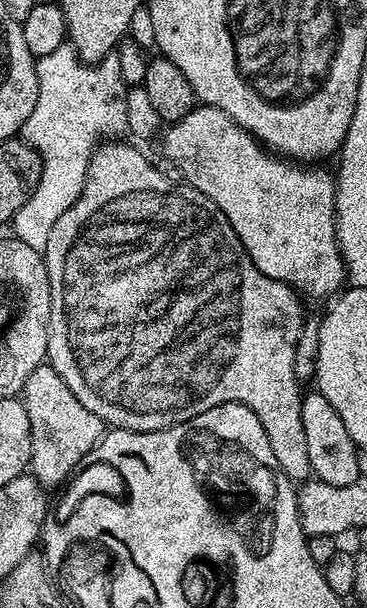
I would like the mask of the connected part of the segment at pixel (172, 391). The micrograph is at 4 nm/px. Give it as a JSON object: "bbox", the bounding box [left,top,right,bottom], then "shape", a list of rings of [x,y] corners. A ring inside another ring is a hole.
{"bbox":[43,139,313,483],"shape":[[[109,139],[98,145],[93,150],[93,158],[89,160],[87,175],[85,176],[85,186],[79,195],[79,199],[75,199],[75,203],[71,208],[63,211],[63,215],[59,215],[59,219],[55,222],[55,227],[51,227],[51,235],[47,238],[47,247],[43,254],[45,266],[47,267],[47,279],[51,283],[51,319],[49,320],[49,338],[47,339],[48,364],[52,365],[53,370],[61,376],[63,383],[67,383],[67,387],[71,387],[75,399],[79,399],[79,403],[83,403],[83,407],[87,407],[87,411],[95,411],[95,415],[99,415],[99,419],[109,427],[128,429],[139,433],[146,433],[152,429],[171,429],[184,426],[187,421],[199,415],[200,412],[208,411],[211,407],[215,407],[216,404],[221,404],[224,401],[245,404],[251,411],[255,411],[255,415],[259,415],[259,420],[263,423],[264,430],[267,431],[268,442],[271,443],[275,459],[278,460],[278,467],[285,473],[286,478],[290,482],[297,481],[296,483],[304,483],[310,480],[313,468],[311,467],[311,459],[307,459],[307,439],[303,435],[303,411],[301,410],[303,389],[295,375],[295,345],[299,343],[299,335],[307,324],[305,313],[301,310],[301,304],[303,304],[302,298],[296,289],[292,289],[289,285],[284,285],[267,275],[263,275],[263,271],[259,271],[259,267],[255,267],[255,263],[251,263],[251,259],[247,255],[247,251],[243,247],[239,235],[235,235],[231,223],[227,223],[227,215],[223,215],[223,211],[219,211],[219,207],[215,207],[215,203],[211,203],[211,199],[207,199],[207,195],[203,195],[198,189],[194,189],[188,183],[173,183],[165,187],[169,189],[161,189],[163,178],[161,172],[157,170],[156,164],[152,160],[148,161],[136,149],[138,146],[136,144],[133,145],[124,145],[121,139]]]}

